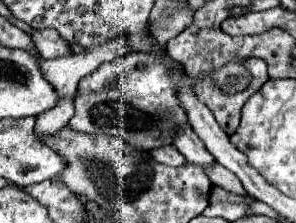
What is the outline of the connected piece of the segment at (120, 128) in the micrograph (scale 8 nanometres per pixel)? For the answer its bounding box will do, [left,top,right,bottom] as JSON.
[68,54,186,150]

